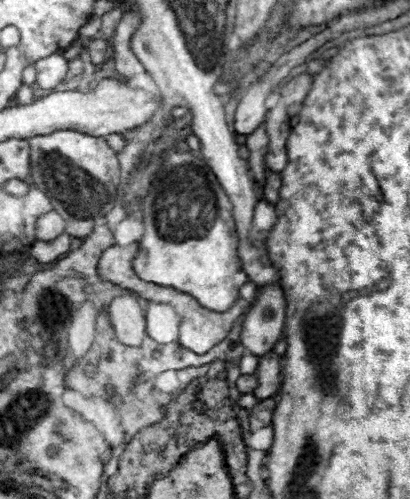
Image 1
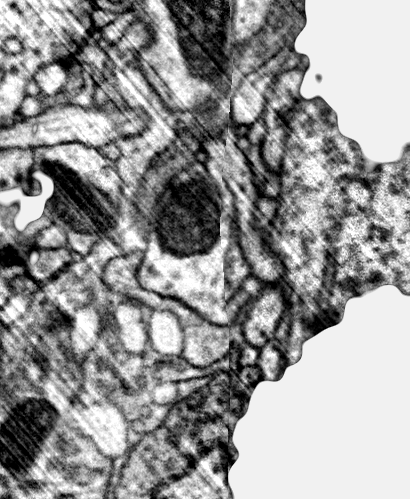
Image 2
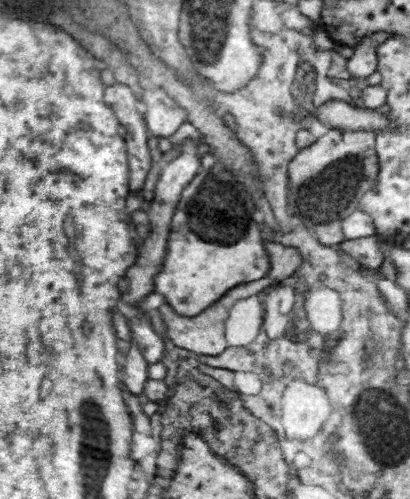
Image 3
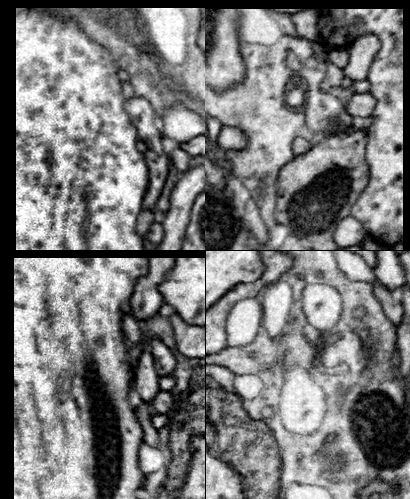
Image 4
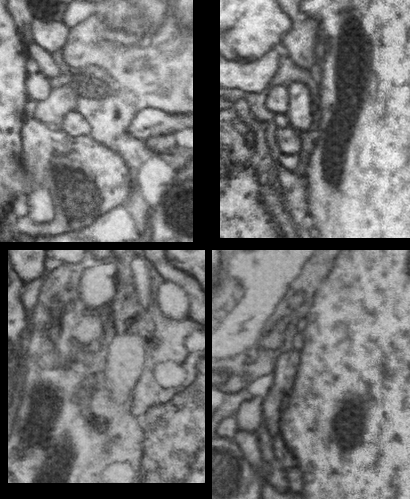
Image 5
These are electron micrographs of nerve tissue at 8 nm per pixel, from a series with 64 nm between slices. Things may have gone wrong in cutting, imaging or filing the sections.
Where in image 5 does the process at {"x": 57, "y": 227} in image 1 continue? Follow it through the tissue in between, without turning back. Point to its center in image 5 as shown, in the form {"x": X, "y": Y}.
{"x": 42, "y": 210}

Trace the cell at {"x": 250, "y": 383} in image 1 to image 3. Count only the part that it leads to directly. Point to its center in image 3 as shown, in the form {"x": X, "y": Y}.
{"x": 155, "y": 390}

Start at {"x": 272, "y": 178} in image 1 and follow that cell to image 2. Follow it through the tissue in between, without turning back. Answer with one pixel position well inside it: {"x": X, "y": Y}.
{"x": 272, "y": 188}

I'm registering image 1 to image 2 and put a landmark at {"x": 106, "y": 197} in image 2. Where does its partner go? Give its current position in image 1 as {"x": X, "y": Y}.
{"x": 105, "y": 186}

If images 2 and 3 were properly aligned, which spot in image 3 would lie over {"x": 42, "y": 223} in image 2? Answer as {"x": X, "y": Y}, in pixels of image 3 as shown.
{"x": 368, "y": 212}

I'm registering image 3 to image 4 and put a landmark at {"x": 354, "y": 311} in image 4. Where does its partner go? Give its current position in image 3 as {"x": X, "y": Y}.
{"x": 354, "y": 310}

